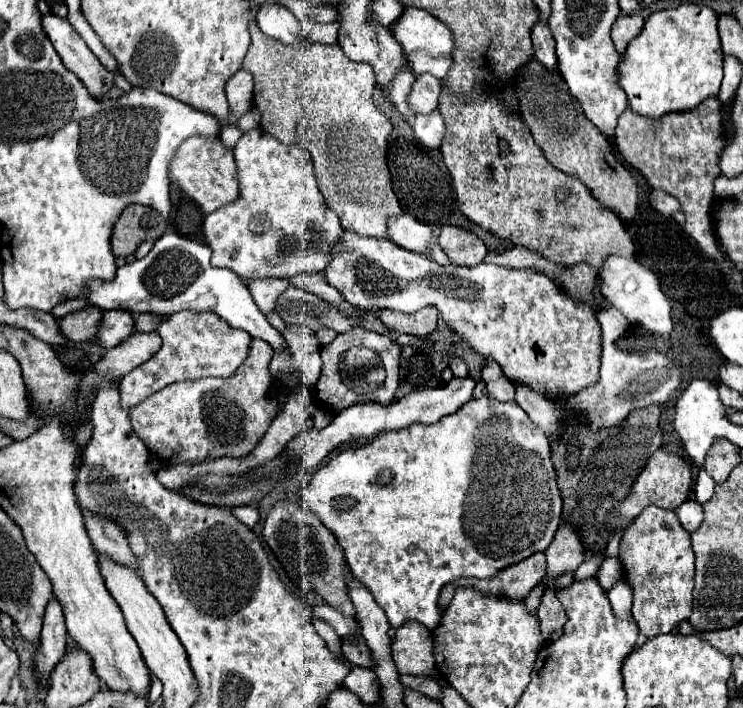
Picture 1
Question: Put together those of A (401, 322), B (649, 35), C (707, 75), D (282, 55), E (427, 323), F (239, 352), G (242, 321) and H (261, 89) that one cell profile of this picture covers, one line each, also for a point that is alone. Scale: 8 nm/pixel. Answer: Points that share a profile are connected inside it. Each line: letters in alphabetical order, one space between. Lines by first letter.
A E
B C
D H
F
G

